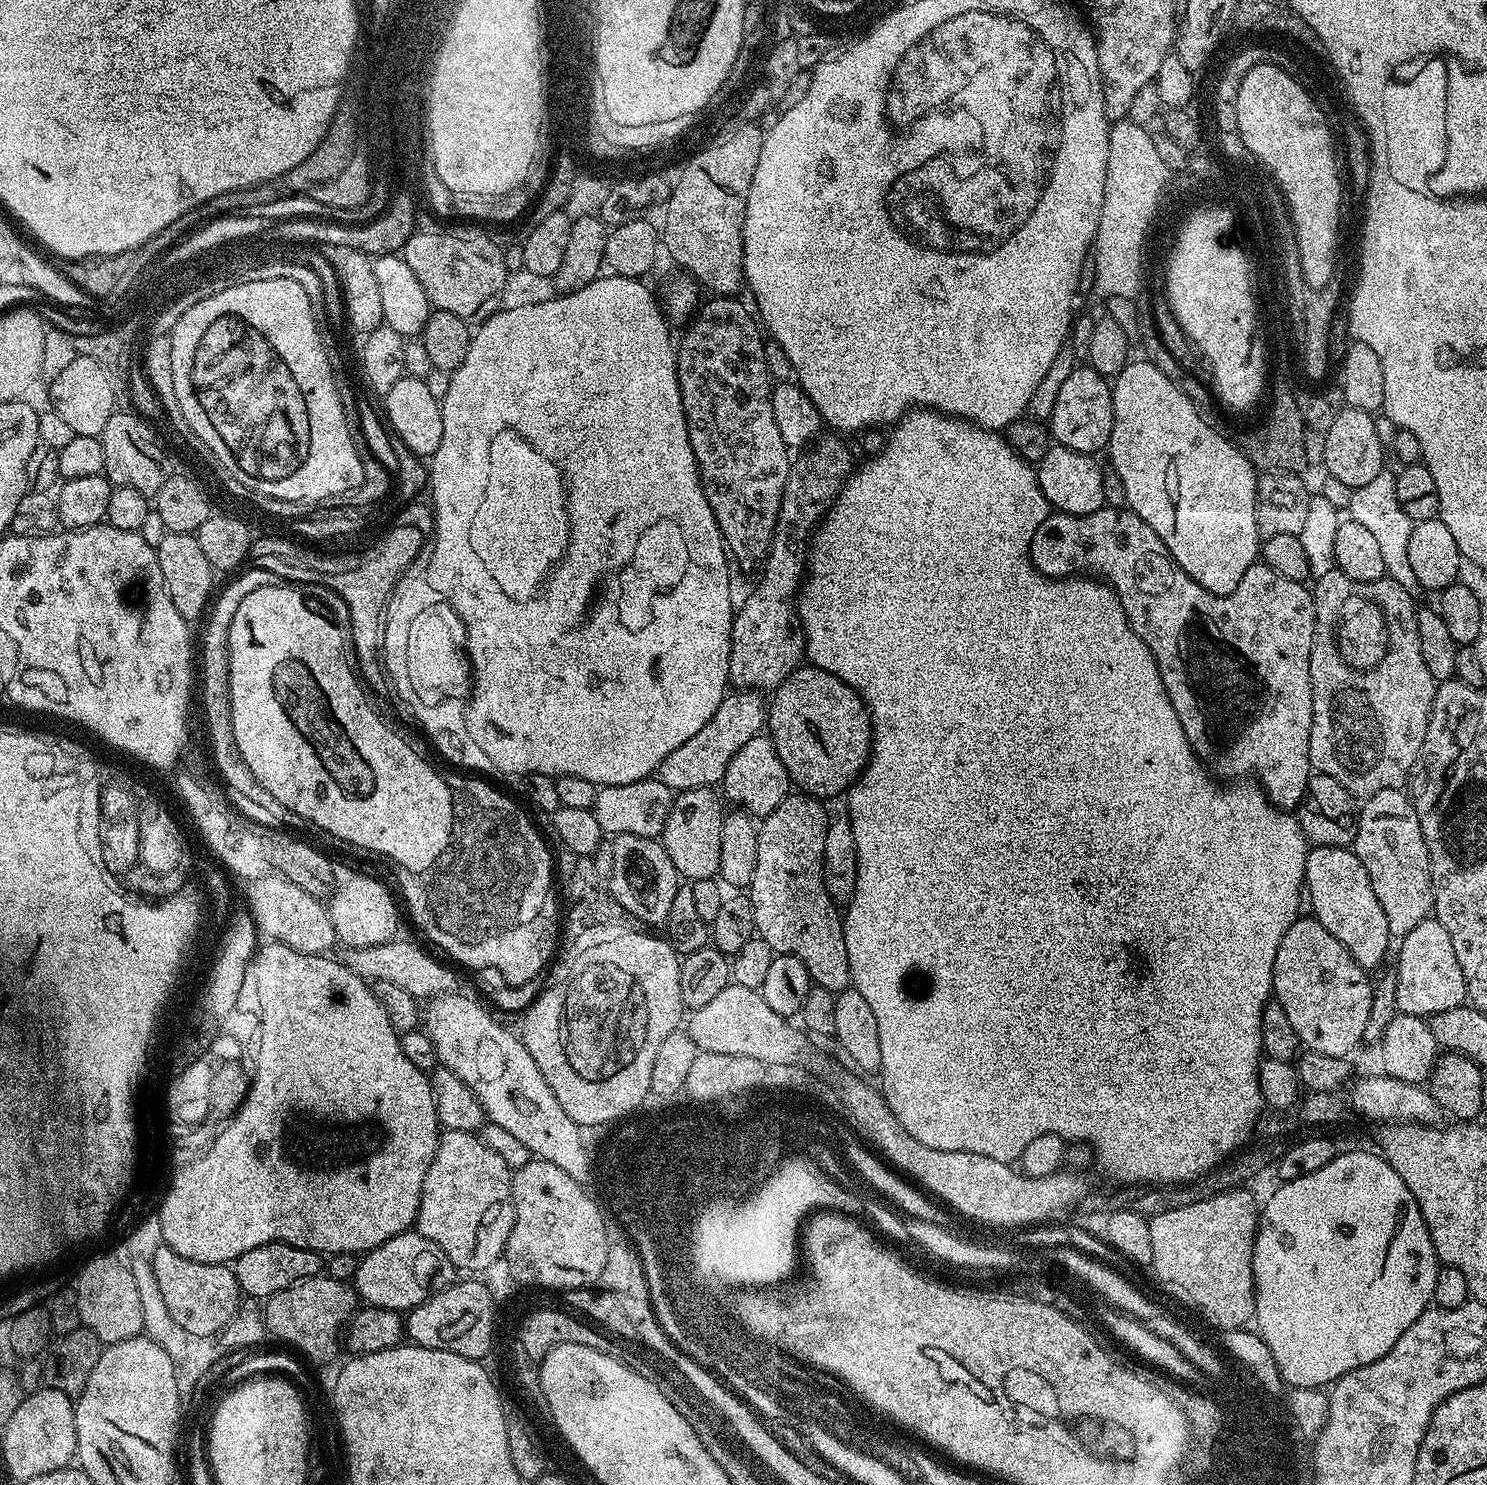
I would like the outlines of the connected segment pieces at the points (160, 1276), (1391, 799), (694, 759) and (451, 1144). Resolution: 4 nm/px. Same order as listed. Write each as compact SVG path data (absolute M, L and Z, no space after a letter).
M163 1246L154 1253L153 1270L159 1289L162 1290L163 1301L168 1310L172 1309L170 1315L182 1328L203 1334L215 1332L219 1336L230 1318L234 1318L234 1314L240 1309L242 1293L235 1271L227 1264L194 1262Z
M1387 788L1367 797L1359 814L1354 851L1362 866L1366 866L1366 874L1370 874L1378 906L1386 914L1389 937L1402 938L1434 912L1432 867L1416 808L1407 791Z
M732 690L725 695L718 706L714 718L694 734L678 750L666 756L658 769L658 778L665 783L673 793L707 788L721 783L726 774L726 766L730 766L730 758L750 742L750 738L761 735L766 728L766 700L756 690Z
M441 1131L430 1170L426 1170L426 1178L422 1182L414 1231L422 1238L430 1238L430 1242L434 1242L434 1246L438 1246L442 1254L450 1258L453 1269L465 1268L468 1271L465 1273L480 1274L476 1272L490 1267L495 1260L503 1257L510 1230L514 1226L516 1215L512 1201L512 1174L513 1169L508 1168L498 1154L490 1151L476 1132Z

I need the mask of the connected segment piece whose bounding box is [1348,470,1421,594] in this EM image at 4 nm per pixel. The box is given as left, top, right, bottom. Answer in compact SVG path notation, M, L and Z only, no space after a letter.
M1385 470L1380 472L1373 481L1353 489L1348 514L1352 520L1361 523L1366 530L1373 533L1373 537L1381 549L1382 562L1386 565L1385 575L1407 592L1417 593L1421 587L1414 575L1414 570L1411 569L1409 556L1410 534L1414 521L1398 503L1395 473Z

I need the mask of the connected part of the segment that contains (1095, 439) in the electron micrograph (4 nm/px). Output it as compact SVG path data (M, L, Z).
M1078 366L1062 382L1062 390L1058 390L1058 402L1054 402L1054 414L1050 421L1050 436L1055 443L1075 452L1096 454L1096 451L1107 449L1108 439L1112 433L1112 389L1105 377L1097 374L1091 366Z

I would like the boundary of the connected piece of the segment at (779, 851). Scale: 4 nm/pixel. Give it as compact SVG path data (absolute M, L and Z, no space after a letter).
M789 794L784 801L769 816L763 817L762 823L759 825L756 837L758 838L758 866L754 866L754 878L750 885L750 897L753 906L753 922L755 931L758 933L759 939L764 940L772 948L773 953L782 956L793 956L798 958L798 962L802 962L802 966L806 966L806 970L812 975L813 985L830 990L834 994L840 993L849 987L852 975L850 974L850 966L846 958L846 938L844 937L844 922L841 913L836 913L834 905L834 897L826 890L824 885L824 855L822 854L822 846L826 838L826 830L828 829L829 813L824 813L824 808L819 799L813 798L807 794Z

